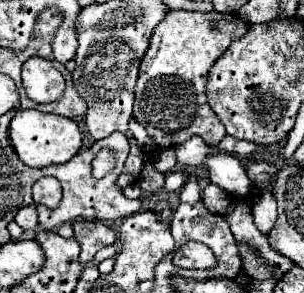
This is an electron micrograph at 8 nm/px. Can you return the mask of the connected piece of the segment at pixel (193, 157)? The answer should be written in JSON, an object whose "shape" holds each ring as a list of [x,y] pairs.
{"shape":[[[192,137],[190,141],[176,145],[176,153],[178,153],[178,165],[200,165],[206,157],[208,157],[208,145],[200,139],[200,137]]]}

